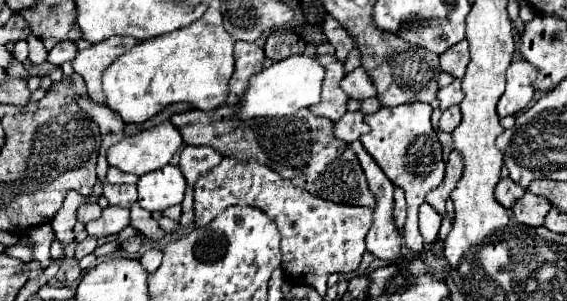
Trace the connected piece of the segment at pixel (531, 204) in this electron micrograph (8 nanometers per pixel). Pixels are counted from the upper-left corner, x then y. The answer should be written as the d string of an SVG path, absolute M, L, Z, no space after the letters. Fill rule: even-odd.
M525 191L525 195L515 203L515 207L511 207L515 221L521 225L529 225L529 227L543 225L543 219L549 213L549 209L551 205L547 203L547 199L533 195L529 191Z

